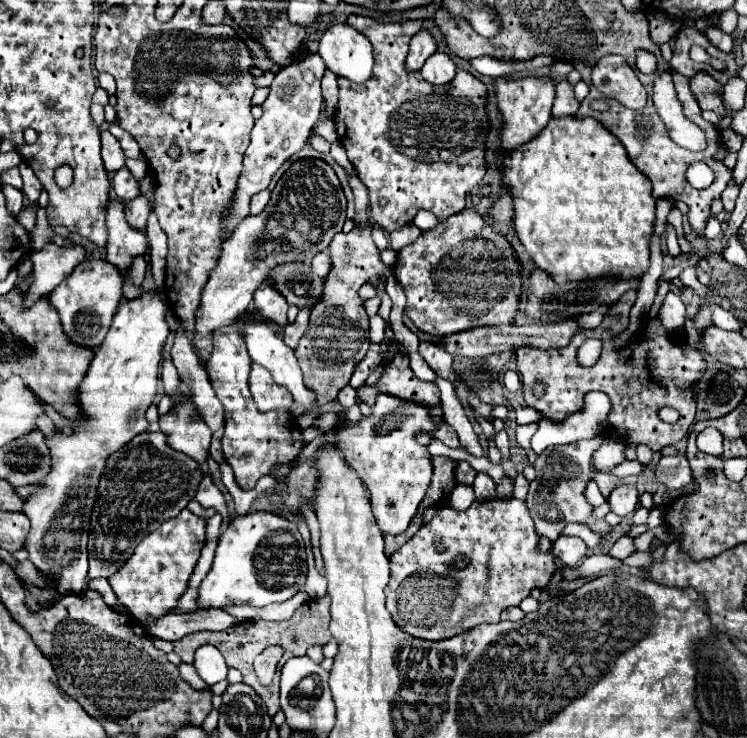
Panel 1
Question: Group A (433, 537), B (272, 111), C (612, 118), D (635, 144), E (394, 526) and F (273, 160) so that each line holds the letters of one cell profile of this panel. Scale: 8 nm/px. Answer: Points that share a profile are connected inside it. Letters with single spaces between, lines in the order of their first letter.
A
B F
C D
E

